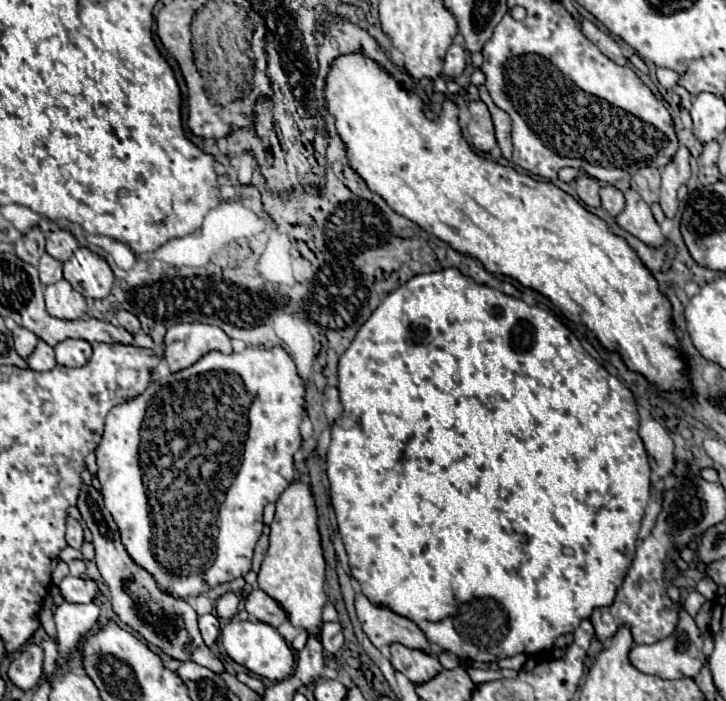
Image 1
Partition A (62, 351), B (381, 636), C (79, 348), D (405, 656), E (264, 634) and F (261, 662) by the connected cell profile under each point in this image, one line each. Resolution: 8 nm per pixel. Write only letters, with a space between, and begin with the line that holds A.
A C
B
D
E F

